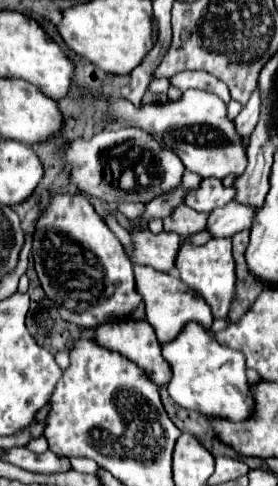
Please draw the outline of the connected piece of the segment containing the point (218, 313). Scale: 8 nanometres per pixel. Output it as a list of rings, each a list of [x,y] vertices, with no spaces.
[[[213,238],[203,246],[181,242],[179,252],[175,256],[175,268],[179,272],[179,278],[211,306],[215,318],[227,316],[229,304],[233,300],[233,284],[235,284],[235,262],[231,256],[229,238]]]

